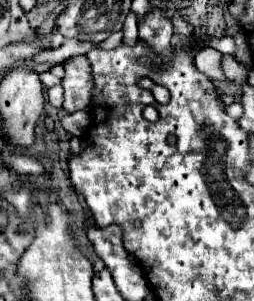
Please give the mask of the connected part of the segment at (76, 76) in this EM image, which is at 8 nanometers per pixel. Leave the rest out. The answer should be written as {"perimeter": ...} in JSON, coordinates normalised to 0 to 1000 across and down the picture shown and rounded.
{"perimeter":[[[307,183],[268,196],[252,216],[260,256],[244,262],[252,289],[252,369],[291,375],[354,349],[362,322],[362,223],[339,183]]]}

